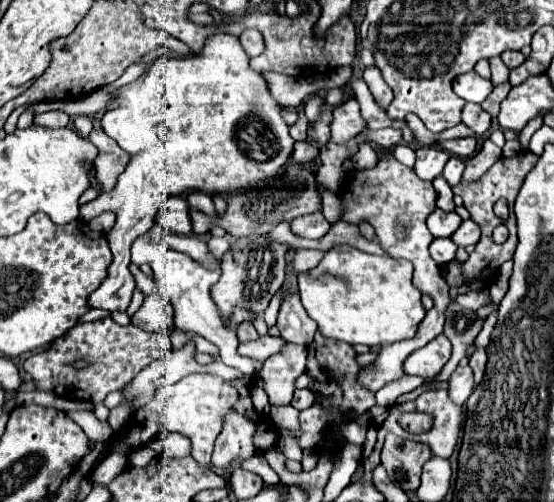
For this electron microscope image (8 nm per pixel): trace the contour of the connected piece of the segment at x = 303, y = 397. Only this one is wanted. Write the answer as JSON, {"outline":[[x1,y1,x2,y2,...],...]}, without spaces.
{"outline":[[296,389,296,391,294,391,294,397,292,397,292,401,290,401,290,405,292,405,294,409,298,409,298,411,308,409,312,403,314,403,314,393,312,393,310,389]]}

